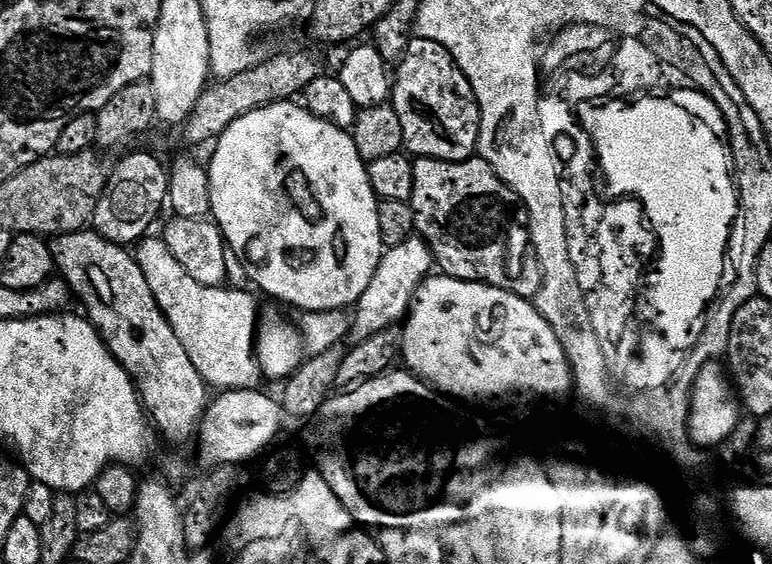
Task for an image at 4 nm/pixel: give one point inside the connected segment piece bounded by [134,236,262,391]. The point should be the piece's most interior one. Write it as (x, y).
(205, 319)

